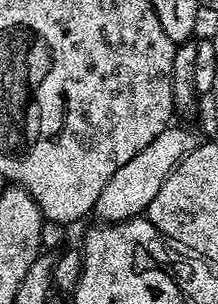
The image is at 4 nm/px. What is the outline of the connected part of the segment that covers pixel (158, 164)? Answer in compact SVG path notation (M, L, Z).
M169 126L150 142L150 146L138 150L126 166L122 166L114 173L114 178L106 182L102 194L98 194L98 202L94 209L94 216L97 221L105 224L117 224L123 220L135 220L143 217L147 213L150 202L154 202L154 194L162 190L162 182L170 178L170 174L178 166L178 162L186 154L190 154L202 142L202 136L199 136L192 128L176 128Z

